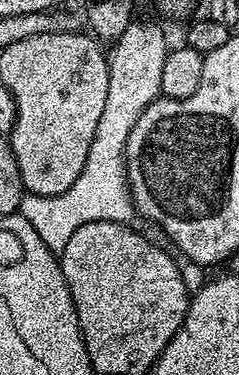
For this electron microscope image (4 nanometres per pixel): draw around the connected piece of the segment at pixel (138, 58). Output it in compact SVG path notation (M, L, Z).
M130 24L120 35L118 41L113 42L109 50L108 60L110 62L110 78L108 79L108 99L104 103L104 115L100 115L100 123L96 123L96 135L92 135L92 147L88 147L88 159L84 159L84 171L80 171L80 179L68 187L60 195L45 197L35 193L26 193L20 204L18 213L36 230L36 235L44 239L44 247L48 247L56 255L61 255L68 239L72 239L72 231L84 227L84 223L120 223L125 225L133 222L136 217L134 200L130 194L130 184L126 178L126 144L128 135L132 135L132 127L136 127L136 119L144 110L157 101L160 96L160 74L164 68L164 59L168 52L166 37L158 25Z

